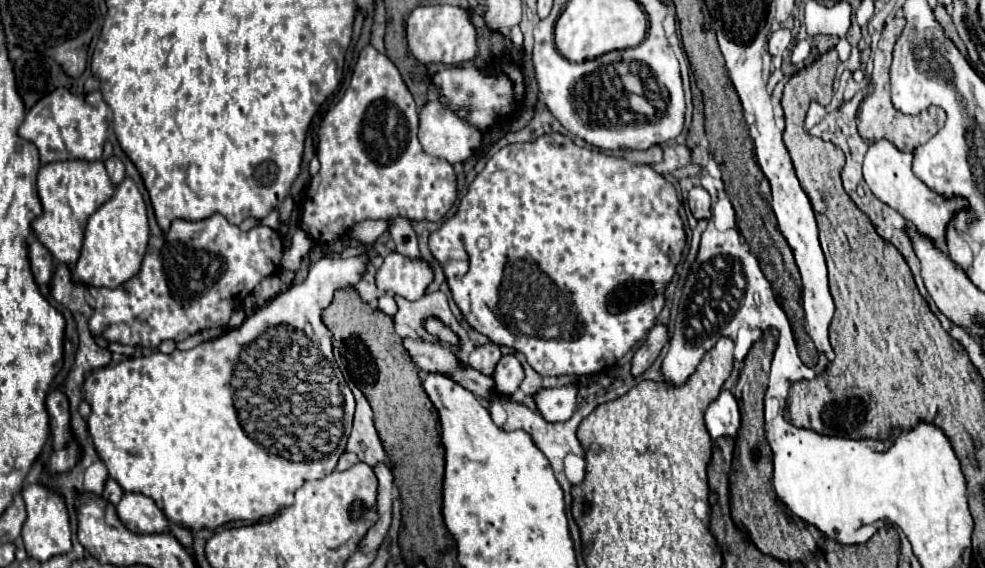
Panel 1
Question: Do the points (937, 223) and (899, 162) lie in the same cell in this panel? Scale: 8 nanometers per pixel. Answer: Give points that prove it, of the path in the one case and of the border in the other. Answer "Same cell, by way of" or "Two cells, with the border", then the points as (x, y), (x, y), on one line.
Same cell, by way of (936, 218)

